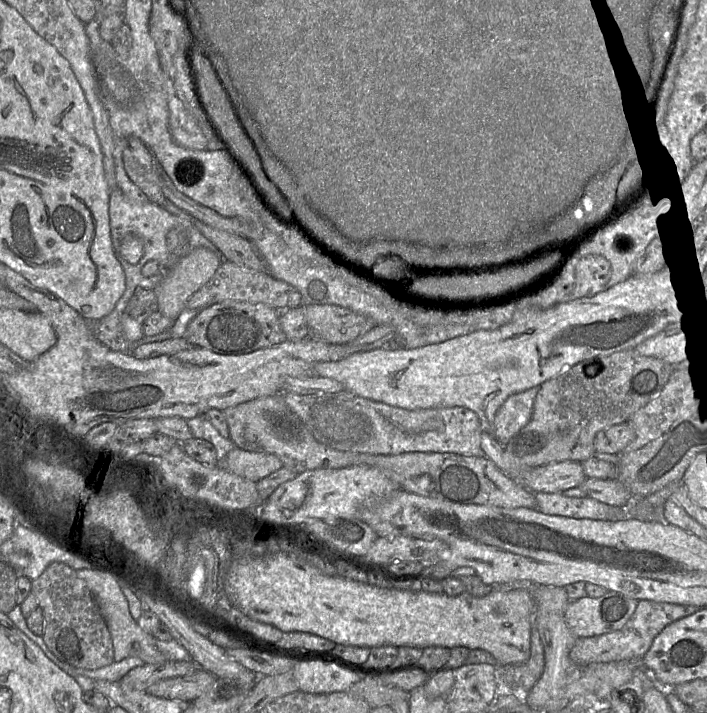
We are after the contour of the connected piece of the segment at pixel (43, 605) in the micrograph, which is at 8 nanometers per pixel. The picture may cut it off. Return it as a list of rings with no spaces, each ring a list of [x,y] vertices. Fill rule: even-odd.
[[[52,562],[36,579],[31,580],[31,591],[44,616],[42,638],[48,649],[61,661],[77,668],[98,669],[114,662],[114,648],[107,624],[100,613],[96,601],[83,580],[77,576],[75,569],[61,562]]]

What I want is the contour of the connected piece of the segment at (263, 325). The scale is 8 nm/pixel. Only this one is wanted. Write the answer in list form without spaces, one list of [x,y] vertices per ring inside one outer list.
[[[225,300],[199,310],[184,337],[192,344],[220,354],[239,355],[271,347],[287,340],[280,326],[279,310],[265,304]]]

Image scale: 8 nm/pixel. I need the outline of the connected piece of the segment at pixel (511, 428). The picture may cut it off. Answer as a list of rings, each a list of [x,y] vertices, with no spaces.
[[[539,387],[509,396],[498,409],[494,419],[493,438],[505,445],[531,420]]]

